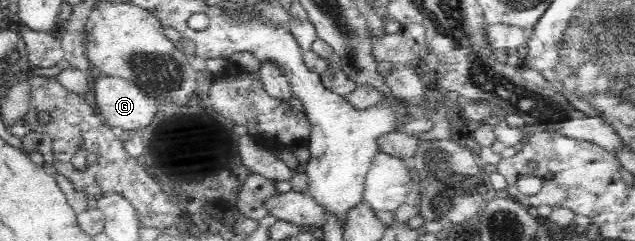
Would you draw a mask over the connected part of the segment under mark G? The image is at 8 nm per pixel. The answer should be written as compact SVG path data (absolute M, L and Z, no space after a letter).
M96 73L94 93L100 117L104 118L116 131L134 131L153 124L152 120L159 114L160 101L143 94L134 83Z

